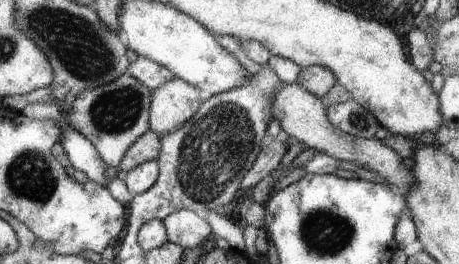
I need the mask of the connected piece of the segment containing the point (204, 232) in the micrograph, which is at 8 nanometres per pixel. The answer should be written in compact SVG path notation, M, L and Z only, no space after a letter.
M181 209L162 220L169 243L182 248L196 248L200 242L212 236L212 228L201 214Z

